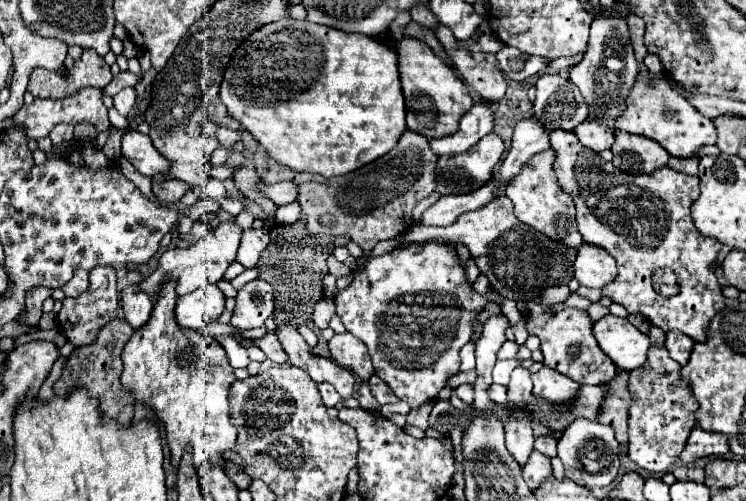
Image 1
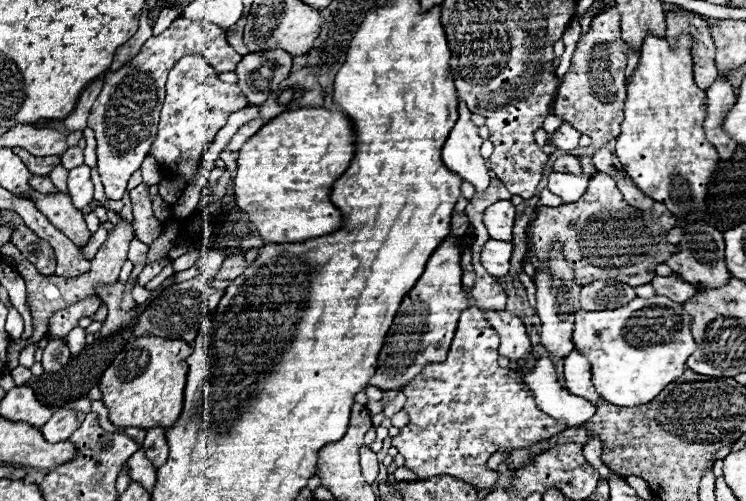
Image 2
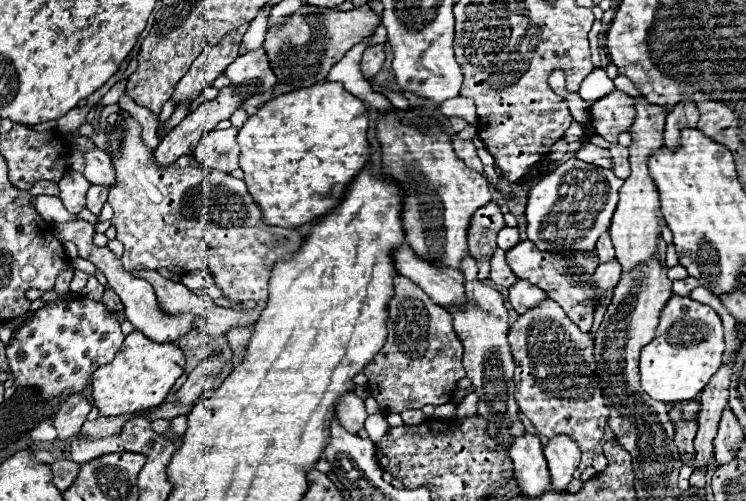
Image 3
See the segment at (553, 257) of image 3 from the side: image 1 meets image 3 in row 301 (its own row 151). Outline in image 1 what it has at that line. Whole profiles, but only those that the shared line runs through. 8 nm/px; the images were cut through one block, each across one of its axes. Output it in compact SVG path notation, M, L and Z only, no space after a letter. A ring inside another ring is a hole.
M550 130L548 136L556 152L558 184L574 200L578 232L588 244L604 248L618 262L618 276L602 288L602 294L622 304L630 314L642 314L664 332L680 330L694 342L706 342L706 328L726 306L726 298L712 270L722 244L700 234L690 216L690 204L698 196L698 176L660 168L636 180L618 172L598 152L586 150L574 132ZM666 268L678 276L678 294L670 298L658 294L652 284L652 276Z

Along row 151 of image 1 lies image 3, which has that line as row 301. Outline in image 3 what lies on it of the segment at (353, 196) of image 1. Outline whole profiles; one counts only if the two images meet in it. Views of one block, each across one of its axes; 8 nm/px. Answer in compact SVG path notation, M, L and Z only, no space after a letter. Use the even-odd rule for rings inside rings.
M404 276L394 280L394 298L390 300L388 338L384 350L366 366L368 392L376 398L384 414L420 410L426 404L440 406L450 402L460 378L466 378L462 368L462 344L452 328L452 316L436 306L414 282ZM444 348L442 354L438 350Z

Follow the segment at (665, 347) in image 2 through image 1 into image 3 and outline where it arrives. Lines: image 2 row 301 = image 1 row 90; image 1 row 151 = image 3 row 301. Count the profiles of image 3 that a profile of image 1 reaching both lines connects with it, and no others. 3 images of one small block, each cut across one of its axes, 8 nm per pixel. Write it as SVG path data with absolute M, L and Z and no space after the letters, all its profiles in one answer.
M672 294L660 312L654 340L640 350L640 386L650 398L666 404L692 400L722 366L722 352L724 330L716 310L690 296Z

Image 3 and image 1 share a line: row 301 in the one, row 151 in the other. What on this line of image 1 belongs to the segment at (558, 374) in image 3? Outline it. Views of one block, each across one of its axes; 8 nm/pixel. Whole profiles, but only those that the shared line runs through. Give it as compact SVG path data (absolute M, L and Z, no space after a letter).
M544 150L542 154L536 154L536 158L532 158L526 164L526 170L522 170L522 174L518 174L518 178L514 178L514 182L510 182L510 186L506 186L506 196L514 202L514 214L520 222L532 226L536 232L542 232L552 240L558 240L560 244L576 250L584 244L584 240L576 228L574 204L570 202L568 194L564 194L560 190L560 186L554 178L554 172L552 172L552 162L554 162L554 150Z

